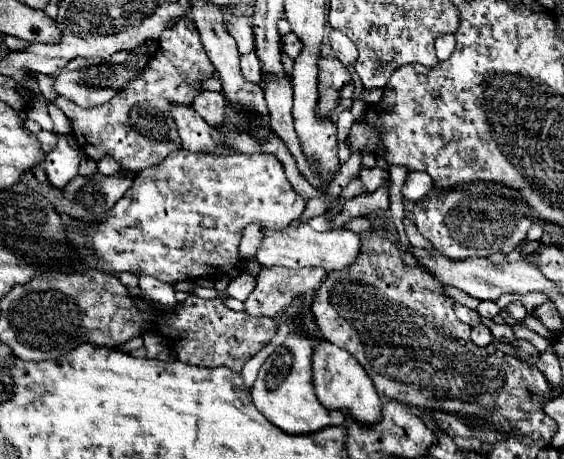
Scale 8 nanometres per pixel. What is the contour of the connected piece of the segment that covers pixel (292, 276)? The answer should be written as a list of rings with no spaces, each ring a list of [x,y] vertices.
[[[282,266],[265,267],[257,274],[257,288],[245,300],[251,316],[275,318],[279,310],[289,306],[295,298],[317,290],[325,280],[321,268],[291,269]]]

